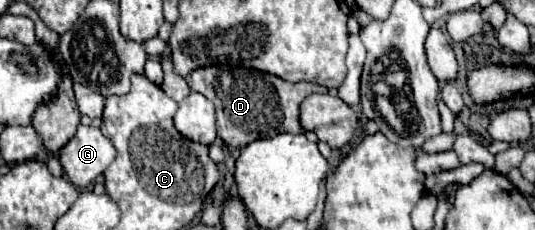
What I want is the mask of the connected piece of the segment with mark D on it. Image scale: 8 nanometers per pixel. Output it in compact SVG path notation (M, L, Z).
M203 67L189 73L187 83L191 91L203 93L209 101L215 103L217 109L217 135L233 147L245 147L247 143L267 137L271 131L275 133L301 133L299 125L299 105L311 93L327 93L327 87L313 83L289 83L281 77L261 73L255 69L219 69L219 67Z

